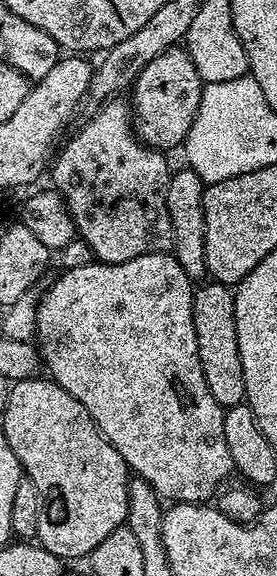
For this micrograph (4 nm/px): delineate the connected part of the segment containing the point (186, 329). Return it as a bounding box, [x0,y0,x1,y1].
[36,252,234,503]

